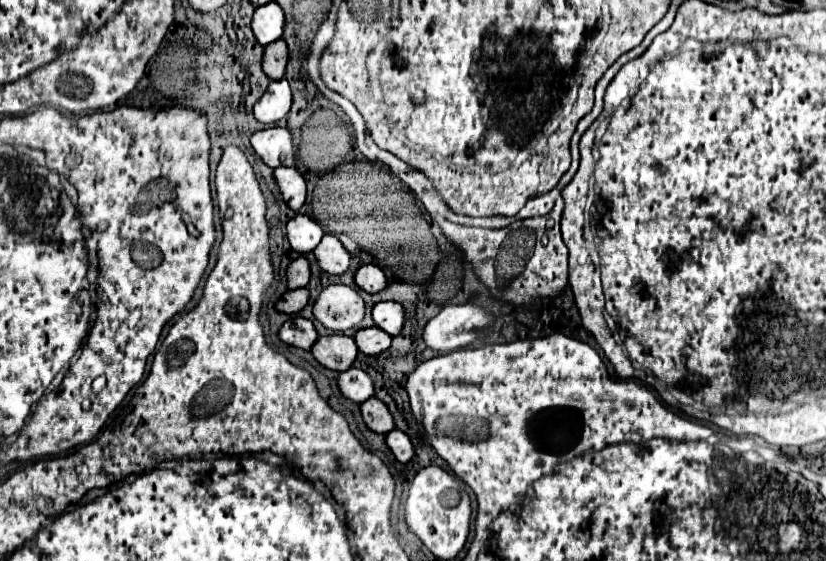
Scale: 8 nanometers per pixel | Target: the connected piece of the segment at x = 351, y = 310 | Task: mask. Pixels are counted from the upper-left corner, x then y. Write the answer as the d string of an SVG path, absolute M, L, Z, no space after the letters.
M332 284L316 298L312 314L324 328L346 332L364 318L364 300L354 288L346 284Z

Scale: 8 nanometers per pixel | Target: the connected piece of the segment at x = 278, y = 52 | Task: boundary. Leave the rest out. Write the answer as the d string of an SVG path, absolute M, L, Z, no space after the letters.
M284 40L272 42L270 46L264 48L264 56L262 56L264 74L270 80L280 80L284 76L284 70L286 70L286 60L288 60L286 42Z

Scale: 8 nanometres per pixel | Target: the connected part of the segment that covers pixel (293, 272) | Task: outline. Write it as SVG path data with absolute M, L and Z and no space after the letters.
M298 256L296 260L292 260L286 268L286 280L288 280L288 288L304 288L310 280L310 266L308 260L304 256Z

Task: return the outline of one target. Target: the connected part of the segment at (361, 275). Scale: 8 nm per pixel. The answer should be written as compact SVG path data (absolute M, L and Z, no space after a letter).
M364 264L354 272L354 282L368 294L376 294L386 288L386 276L376 264Z

